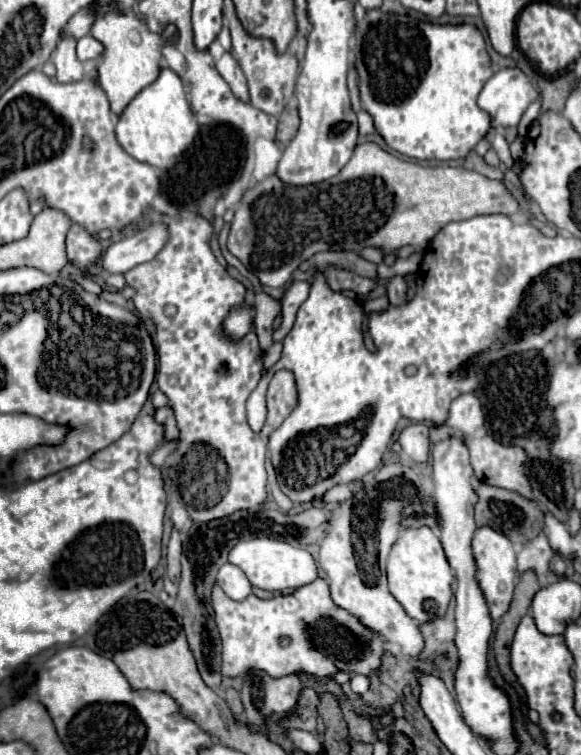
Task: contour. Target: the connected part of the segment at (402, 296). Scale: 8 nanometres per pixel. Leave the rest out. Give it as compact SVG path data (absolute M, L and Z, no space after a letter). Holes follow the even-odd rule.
M393 280L391 286L389 286L389 302L393 306L399 306L399 304L405 304L407 302L407 284L403 280ZM403 284L403 286L401 286Z

